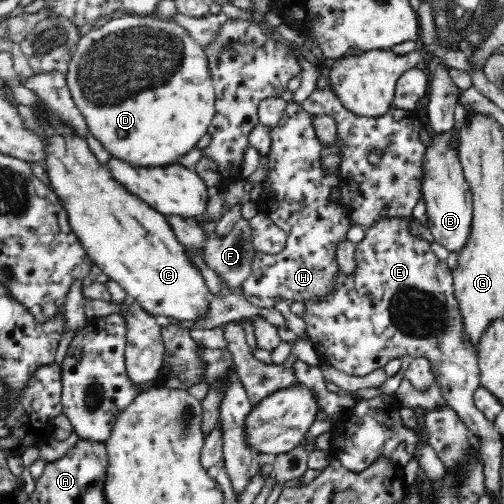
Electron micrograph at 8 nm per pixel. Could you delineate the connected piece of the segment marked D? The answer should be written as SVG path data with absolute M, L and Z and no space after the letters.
M126 14L122 18L106 19L103 22L84 30L77 46L71 54L72 60L68 60L67 81L71 97L76 103L77 109L84 117L92 138L100 142L102 148L108 152L111 158L125 162L137 169L164 168L164 166L179 164L180 158L186 156L196 144L209 132L211 122L216 114L215 88L210 73L210 66L206 51L196 43L190 34L175 21L162 21L154 16L134 17Z

